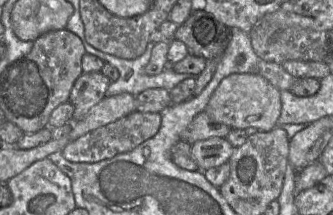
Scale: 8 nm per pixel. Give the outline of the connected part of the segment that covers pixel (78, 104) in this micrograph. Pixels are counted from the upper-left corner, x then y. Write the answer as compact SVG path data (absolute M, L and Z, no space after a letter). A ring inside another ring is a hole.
M83 72L76 79L69 96L69 102L74 107L74 121L82 120L89 110L105 97L110 82L101 72Z

